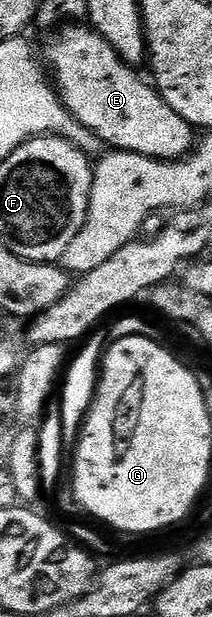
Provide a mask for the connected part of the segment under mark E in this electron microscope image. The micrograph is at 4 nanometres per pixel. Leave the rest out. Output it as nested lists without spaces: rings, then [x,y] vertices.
[[[65,25],[52,35],[43,63],[51,72],[61,104],[102,144],[166,161],[181,159],[193,150],[195,128],[163,101],[152,82],[140,79],[96,29],[89,25]]]

